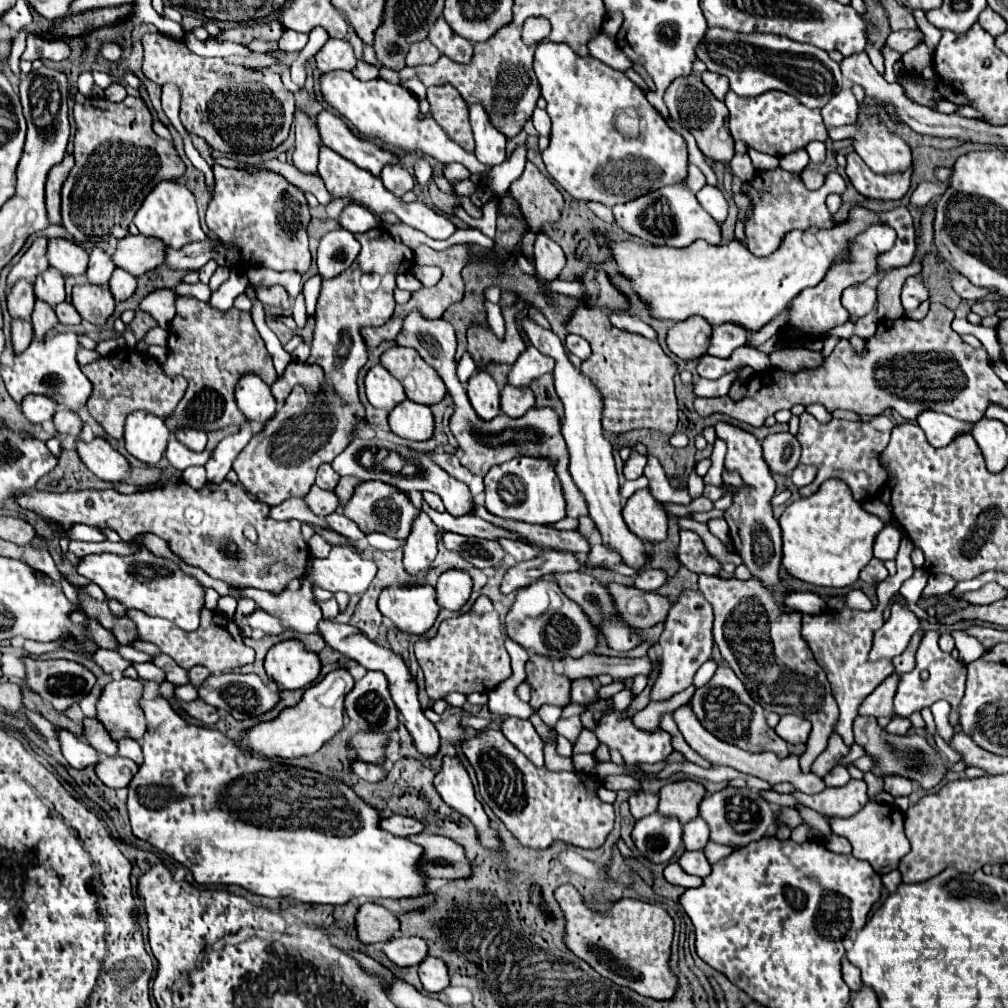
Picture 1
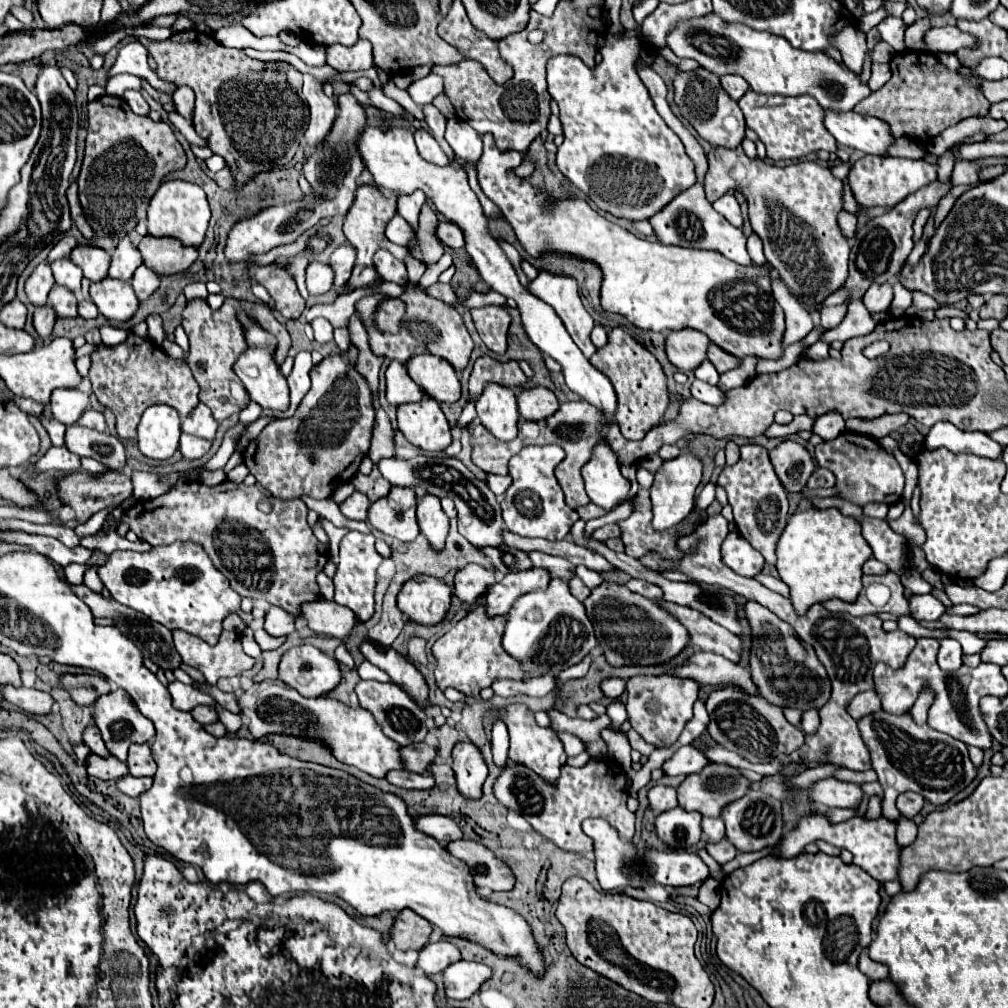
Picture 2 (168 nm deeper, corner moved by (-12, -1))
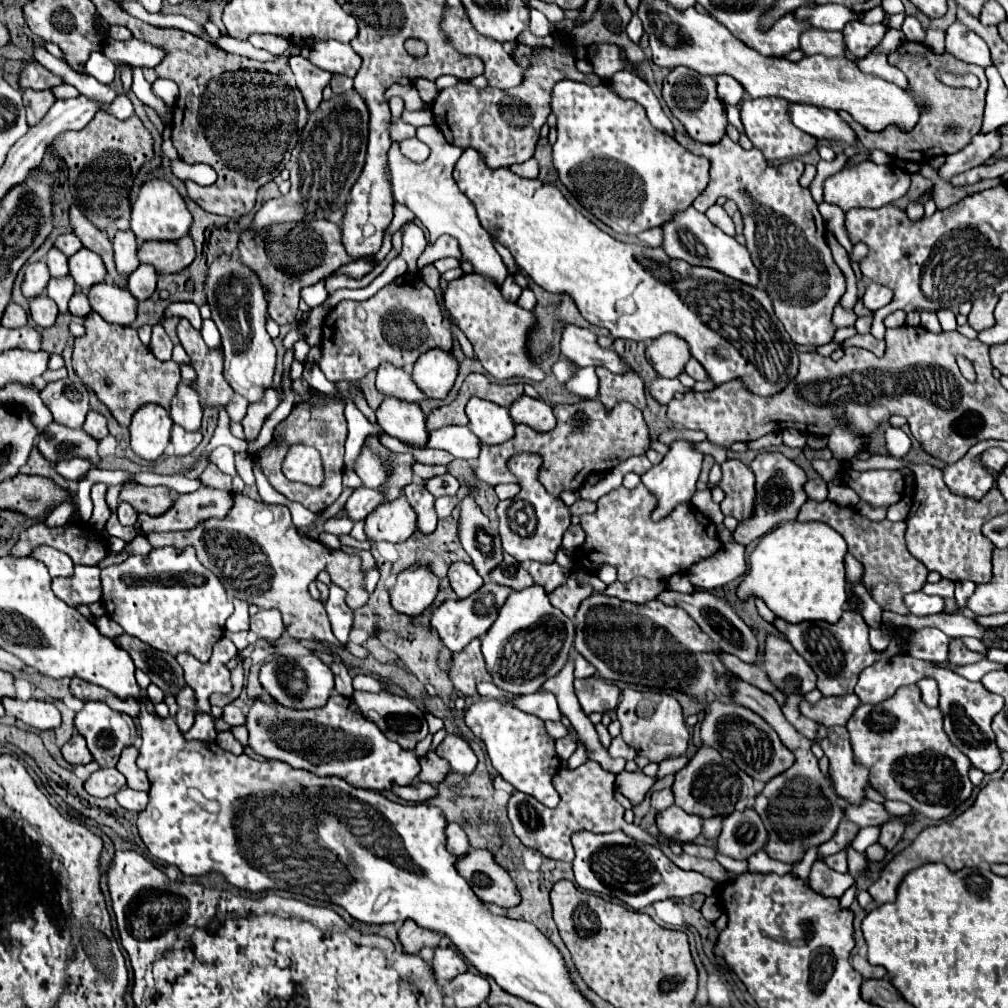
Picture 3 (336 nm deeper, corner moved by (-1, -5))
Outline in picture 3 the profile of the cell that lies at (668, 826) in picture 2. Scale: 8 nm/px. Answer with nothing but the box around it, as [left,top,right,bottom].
[657,804,703,842]

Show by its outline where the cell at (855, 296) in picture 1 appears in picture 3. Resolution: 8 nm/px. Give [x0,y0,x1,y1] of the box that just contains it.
[863,282,893,312]

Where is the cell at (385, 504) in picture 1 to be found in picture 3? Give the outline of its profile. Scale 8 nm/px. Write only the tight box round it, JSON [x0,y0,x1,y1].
[365,496,417,544]

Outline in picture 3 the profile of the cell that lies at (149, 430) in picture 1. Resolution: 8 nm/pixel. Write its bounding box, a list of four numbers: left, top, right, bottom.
[131,404,173,460]

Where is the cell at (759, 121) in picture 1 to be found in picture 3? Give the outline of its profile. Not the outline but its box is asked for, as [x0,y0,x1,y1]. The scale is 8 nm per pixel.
[741,98,817,160]

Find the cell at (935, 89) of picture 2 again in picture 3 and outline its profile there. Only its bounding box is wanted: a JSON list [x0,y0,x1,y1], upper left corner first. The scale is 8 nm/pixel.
[838,40,987,164]

